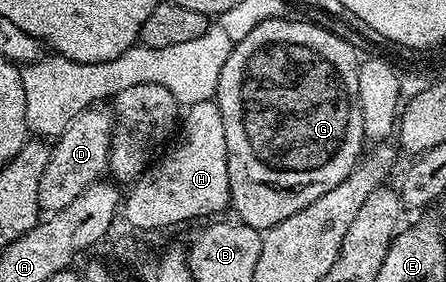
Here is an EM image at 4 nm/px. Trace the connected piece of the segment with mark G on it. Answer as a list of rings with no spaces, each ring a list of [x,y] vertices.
[[[278,17],[272,20],[260,22],[251,33],[248,34],[243,41],[235,43],[233,47],[227,51],[226,61],[220,70],[220,78],[218,79],[218,91],[216,93],[216,101],[219,106],[220,115],[224,122],[224,137],[227,142],[227,168],[228,168],[228,182],[230,183],[230,202],[229,207],[234,210],[238,216],[237,219],[243,224],[252,226],[259,230],[265,230],[276,226],[276,222],[284,222],[284,218],[292,218],[292,214],[296,214],[296,210],[304,210],[304,206],[312,206],[312,202],[316,202],[316,198],[321,198],[323,194],[328,194],[328,190],[332,190],[336,186],[340,186],[340,182],[344,182],[344,178],[348,178],[350,171],[358,165],[360,157],[363,155],[364,147],[367,143],[366,135],[364,134],[364,118],[360,116],[360,98],[358,97],[358,66],[360,63],[360,56],[354,53],[354,48],[346,40],[341,40],[334,32],[329,32],[326,28],[321,28],[318,24],[309,24],[306,20],[288,20],[289,18]]]

